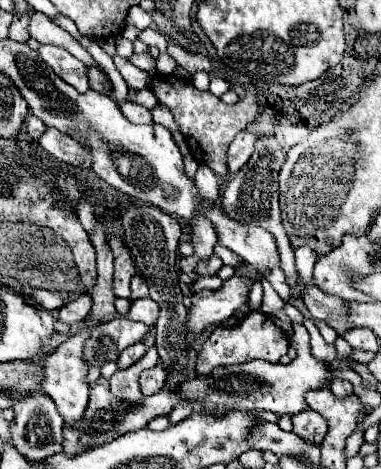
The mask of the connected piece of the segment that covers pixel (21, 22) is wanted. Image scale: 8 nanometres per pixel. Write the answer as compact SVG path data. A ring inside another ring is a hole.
M31 13L15 15L15 17L13 17L13 23L11 23L11 27L9 27L9 35L7 35L7 39L13 39L13 41L19 41L19 43L25 43L25 41L29 39L29 31L27 31L29 17L31 17Z

